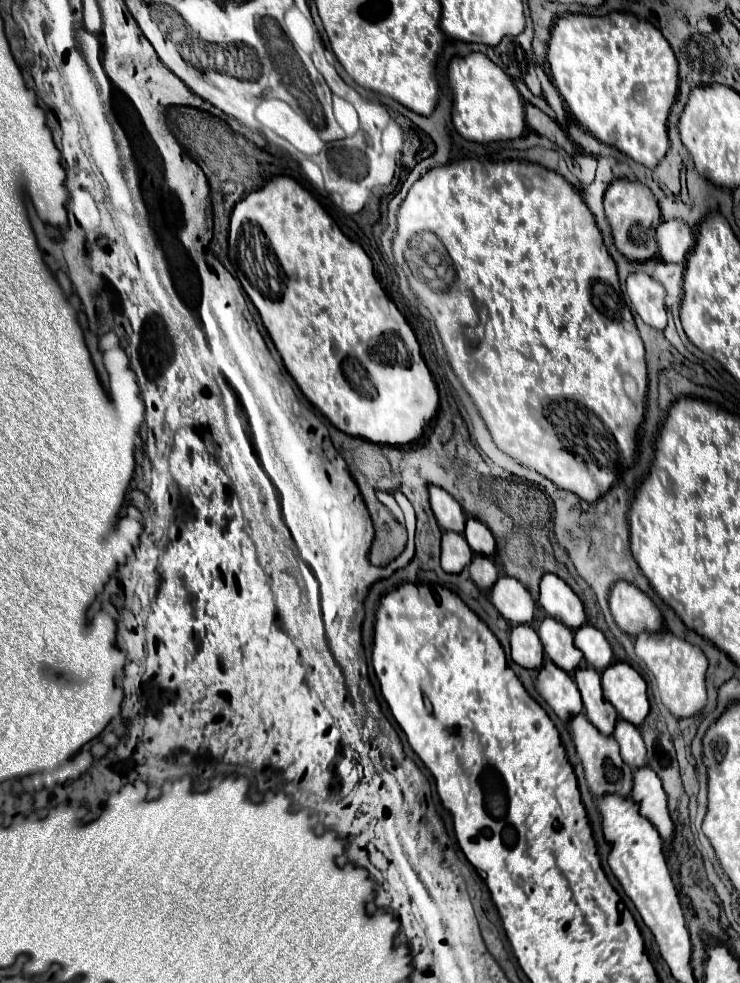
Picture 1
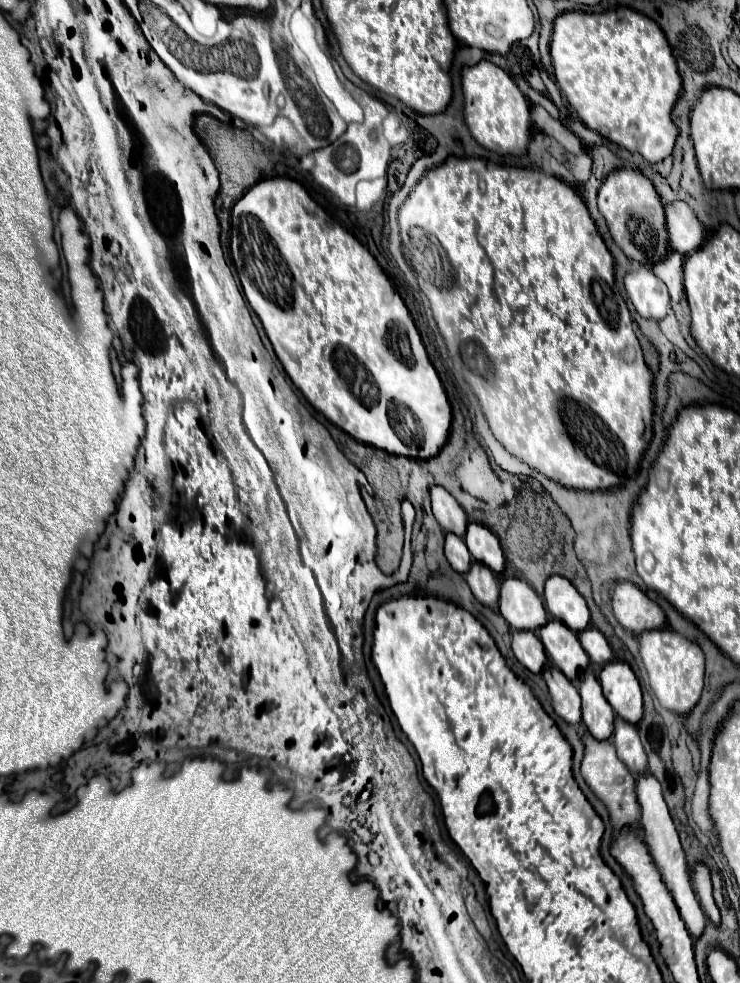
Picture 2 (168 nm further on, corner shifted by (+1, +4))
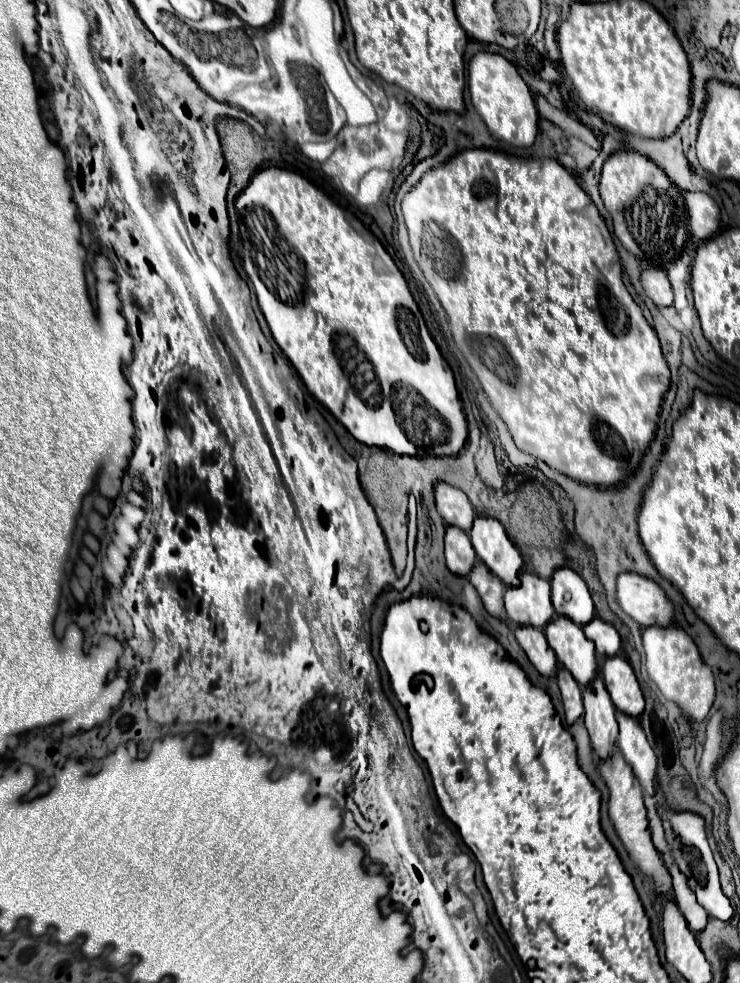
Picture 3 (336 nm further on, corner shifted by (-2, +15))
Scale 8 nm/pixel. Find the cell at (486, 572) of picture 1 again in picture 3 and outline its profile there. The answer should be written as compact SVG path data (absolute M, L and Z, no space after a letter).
M477 562L469 574L469 580L471 584L477 588L483 604L485 604L485 610L491 614L491 616L497 616L497 618L503 618L505 614L505 608L501 604L501 596L505 594L505 584L483 564L483 562Z

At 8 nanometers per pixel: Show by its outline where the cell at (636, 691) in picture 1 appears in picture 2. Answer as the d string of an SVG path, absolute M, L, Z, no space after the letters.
M606 663L600 671L600 685L616 715L626 719L628 723L638 723L642 719L642 691L628 663Z

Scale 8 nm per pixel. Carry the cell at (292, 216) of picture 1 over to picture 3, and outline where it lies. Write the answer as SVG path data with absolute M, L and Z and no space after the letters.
M277 166L259 170L239 194L235 208L241 214L257 208L269 212L279 234L291 246L293 254L297 252L299 268L261 272L263 268L251 256L243 258L243 266L255 286L259 306L275 342L295 366L307 390L367 446L423 458L435 454L455 456L467 440L467 420L453 372L433 342L403 274L383 244L357 218L339 208L303 176Z

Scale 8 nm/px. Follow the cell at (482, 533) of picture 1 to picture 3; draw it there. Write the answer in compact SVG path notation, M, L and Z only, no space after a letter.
M477 516L469 538L477 556L493 574L497 574L505 584L517 584L517 572L523 566L523 558L507 538L499 520Z

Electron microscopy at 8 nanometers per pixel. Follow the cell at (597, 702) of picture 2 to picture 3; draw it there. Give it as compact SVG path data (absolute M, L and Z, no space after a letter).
M595 678L589 686L583 688L583 704L583 718L591 736L593 750L601 760L607 760L615 748L619 730L615 720L615 706L601 678Z

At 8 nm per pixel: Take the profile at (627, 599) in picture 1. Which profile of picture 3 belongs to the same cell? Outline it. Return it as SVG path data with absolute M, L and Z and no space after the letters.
M623 572L617 576L617 600L623 612L627 612L637 624L671 624L673 604L665 596L663 588L653 580Z

